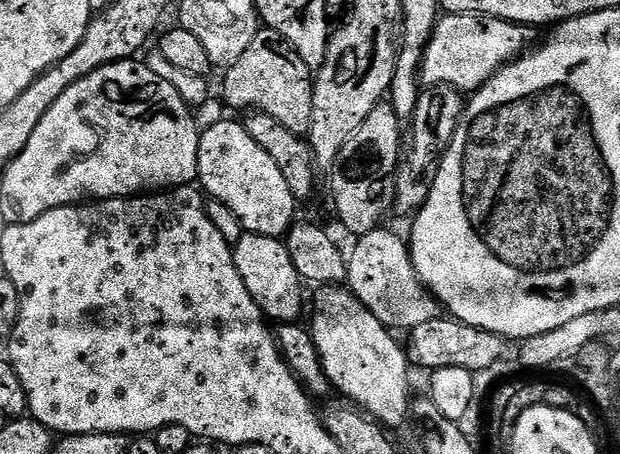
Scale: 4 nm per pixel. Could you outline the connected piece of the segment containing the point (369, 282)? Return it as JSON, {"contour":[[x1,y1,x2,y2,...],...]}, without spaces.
{"contour":[[379,227,361,236,357,243,346,267,349,294,377,326,389,331,404,329,408,333,429,326,439,318,433,298,418,281,403,238,394,237]]}

